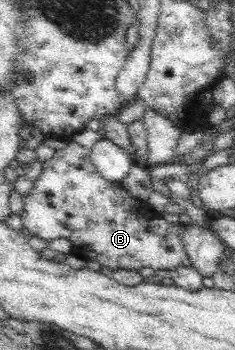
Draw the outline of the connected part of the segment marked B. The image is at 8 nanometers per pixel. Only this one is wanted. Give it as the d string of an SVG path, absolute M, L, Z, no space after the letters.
M70 140L64 149L55 151L53 157L42 162L42 174L34 181L34 188L28 197L23 198L24 214L21 216L23 227L33 236L52 241L64 238L70 241L76 254L86 261L94 261L112 272L118 269L136 270L152 268L153 270L174 270L189 267L190 259L186 256L180 240L179 223L166 222L161 215L144 205L119 182L104 180L98 169L92 164L91 151Z

